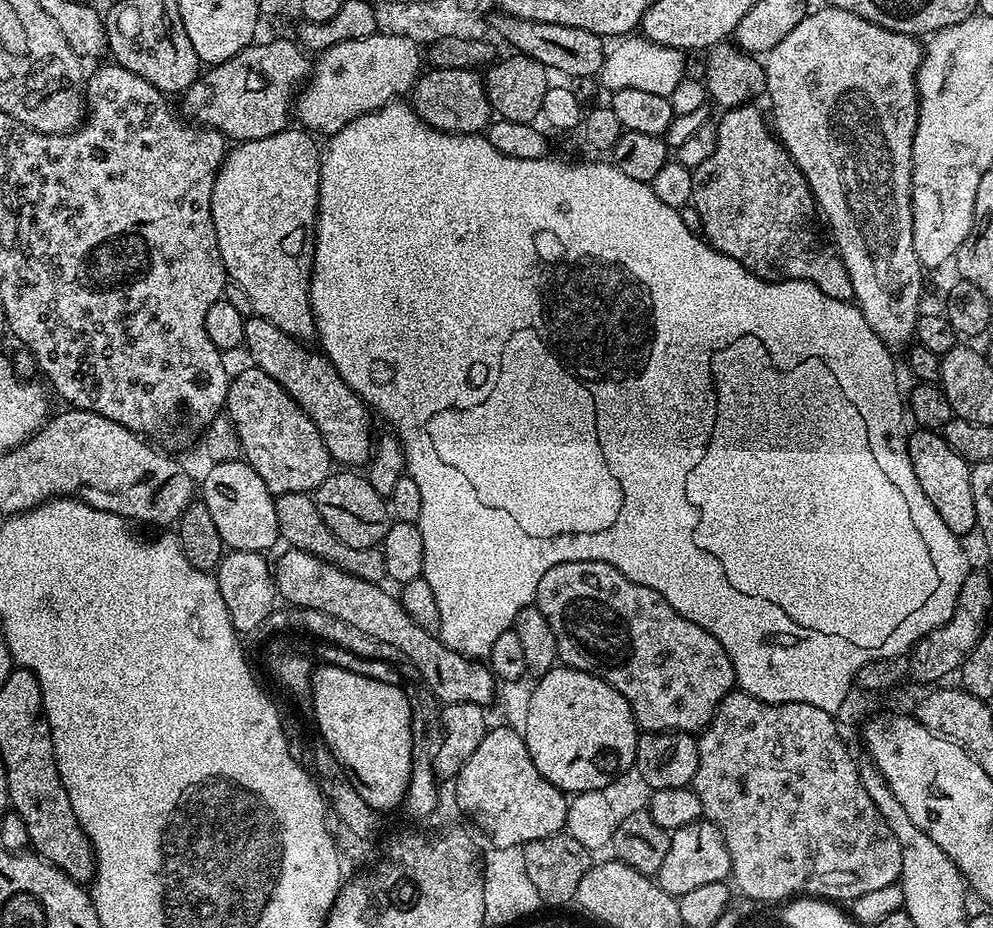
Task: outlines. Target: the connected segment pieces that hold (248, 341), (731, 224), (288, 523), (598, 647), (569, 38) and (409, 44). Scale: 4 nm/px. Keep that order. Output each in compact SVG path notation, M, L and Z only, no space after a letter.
M255 314L244 321L243 347L252 355L251 363L270 374L270 378L274 378L274 382L278 382L278 386L282 386L282 390L286 390L292 401L312 419L314 426L318 426L318 434L322 434L322 442L326 442L326 450L337 465L367 465L374 447L369 405L340 377L327 356L319 351L311 352L301 341L278 330L274 322Z
M747 102L740 108L730 108L723 113L724 117L716 124L717 145L714 154L692 169L691 207L698 210L703 239L714 250L746 266L746 270L758 278L808 280L818 286L822 294L830 294L830 298L851 301L852 283L835 247L823 248L820 244L812 244L816 240L812 215L817 215L818 209L810 186L802 170L798 170L790 154L774 135L765 113L763 116L754 105Z
M309 493L284 494L276 497L275 514L280 540L291 548L314 554L328 564L336 565L363 581L381 583L385 579L385 556L381 547L352 547L341 542L322 520L315 499Z
M589 560L562 562L558 566L546 570L546 574L542 574L542 582L538 582L536 587L534 604L540 609L546 622L550 622L550 630L556 639L557 657L567 667L594 674L598 678L602 678L602 682L614 686L614 690L621 692L626 698L626 702L630 702L636 723L644 732L699 733L714 718L722 698L726 698L729 692L733 691L736 671L726 650L722 650L718 638L714 638L714 634L706 634L706 630L702 630L702 626L694 626L694 622L682 618L682 614L678 614L678 610L674 610L674 606L670 606L670 602L666 602L666 598L662 598L662 594L658 594L658 590L650 590L650 586L638 586L638 582L630 582L630 578L626 578L626 574L614 570L614 566L610 566L606 562L590 562Z
M497 15L496 32L502 39L508 40L509 49L519 55L534 58L544 68L553 73L561 72L564 76L577 76L584 80L587 76L599 77L606 55L605 37L590 34L590 30L578 30L570 26L558 26L546 22L520 20L517 16Z
M374 35L370 38L358 38L350 42L338 42L338 46L330 46L326 51L319 53L317 62L311 69L310 75L299 93L294 104L295 115L300 115L299 123L307 131L319 134L324 138L332 137L338 130L342 130L354 118L367 112L377 112L380 108L393 103L397 98L409 91L421 75L422 48L410 36Z

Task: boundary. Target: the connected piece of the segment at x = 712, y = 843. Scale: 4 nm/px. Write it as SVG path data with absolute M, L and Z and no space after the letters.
M701 818L690 822L690 826L682 826L671 833L670 850L666 850L666 858L658 873L658 883L662 890L666 890L666 894L679 898L709 882L725 882L731 874L730 850L726 850L726 842L718 826Z

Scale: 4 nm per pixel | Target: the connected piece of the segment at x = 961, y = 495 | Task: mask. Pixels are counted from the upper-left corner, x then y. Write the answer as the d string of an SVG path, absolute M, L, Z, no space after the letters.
M916 430L908 437L908 453L910 454L910 466L914 466L914 475L918 477L918 486L922 486L922 494L930 498L930 506L938 510L938 518L950 526L955 536L967 537L968 531L976 528L976 515L974 514L974 494L970 490L970 474L972 469L967 461L950 448L943 435L936 430Z

